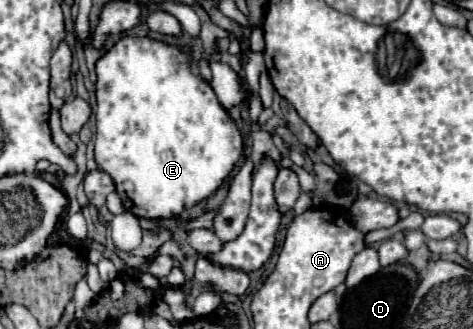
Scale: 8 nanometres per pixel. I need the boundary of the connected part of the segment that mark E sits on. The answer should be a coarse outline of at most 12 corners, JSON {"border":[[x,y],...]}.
{"border":[[192,53],[96,61],[94,158],[128,213],[210,199],[242,135]]}

